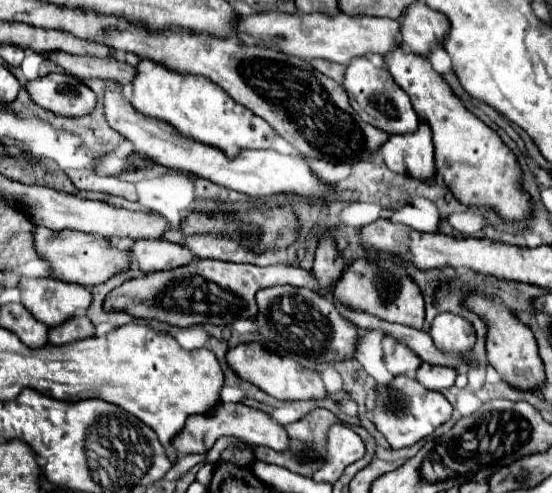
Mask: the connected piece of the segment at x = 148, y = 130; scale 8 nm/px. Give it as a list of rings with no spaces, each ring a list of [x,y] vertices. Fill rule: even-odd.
[[[105,81],[105,93],[103,93],[103,111],[107,123],[121,133],[125,139],[135,143],[135,151],[141,153],[145,159],[177,171],[189,171],[197,177],[209,179],[217,185],[235,189],[239,193],[251,195],[251,197],[267,197],[267,195],[279,195],[279,193],[297,193],[307,199],[311,197],[325,197],[331,193],[331,189],[315,177],[315,173],[309,169],[309,165],[293,155],[281,155],[277,151],[253,151],[245,149],[237,157],[229,159],[225,151],[219,147],[211,147],[205,143],[199,143],[195,139],[189,139],[185,135],[179,135],[169,123],[163,123],[161,119],[147,119],[147,115],[135,111],[125,99],[123,99],[123,85],[117,81]]]

